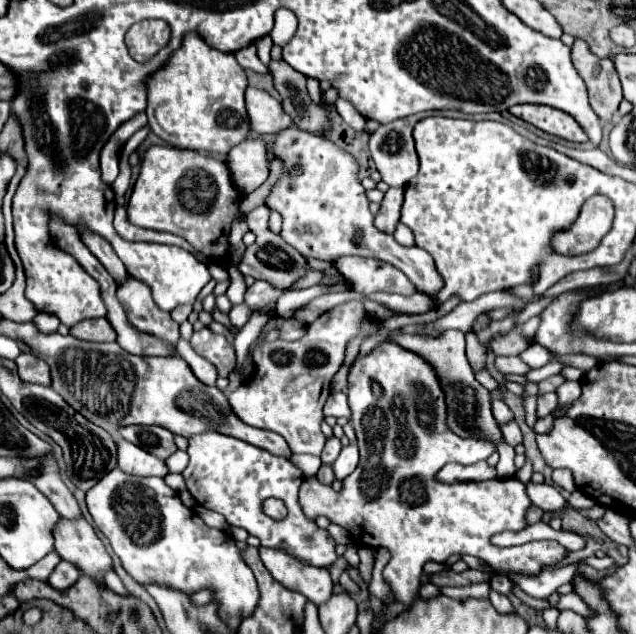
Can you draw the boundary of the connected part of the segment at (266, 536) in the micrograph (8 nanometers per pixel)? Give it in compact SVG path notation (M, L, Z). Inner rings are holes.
M205 431L201 435L189 437L187 453L191 461L183 471L183 477L187 491L199 505L221 513L229 525L247 529L249 535L259 537L263 547L287 551L303 563L327 567L337 559L335 541L325 529L319 529L315 521L309 521L297 503L297 491L303 483L303 473L289 459L271 455L259 447L217 431ZM267 497L285 501L289 515L283 521L271 521L271 517L261 511L261 503Z

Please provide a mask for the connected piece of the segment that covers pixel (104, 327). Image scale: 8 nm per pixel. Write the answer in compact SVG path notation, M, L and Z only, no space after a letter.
M85 319L83 323L77 323L75 327L71 327L71 335L75 335L77 339L99 341L99 343L117 339L117 333L107 319Z

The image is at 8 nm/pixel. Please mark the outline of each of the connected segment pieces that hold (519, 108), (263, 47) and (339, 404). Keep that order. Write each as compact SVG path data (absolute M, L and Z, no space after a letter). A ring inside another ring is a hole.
M513 105L509 109L515 117L535 125L537 129L557 135L561 139L567 141L575 141L575 143L583 143L587 141L585 131L579 127L579 123L565 111L547 107L547 105Z
M265 35L265 37L261 37L261 39L257 39L255 41L255 47L257 47L257 55L259 55L259 59L267 65L269 61L271 61L271 47L273 47L273 41L271 41L271 37L269 35Z
M332 392L330 394L324 405L323 414L325 417L347 417L349 423L352 424L351 410L348 404L348 398L342 392Z

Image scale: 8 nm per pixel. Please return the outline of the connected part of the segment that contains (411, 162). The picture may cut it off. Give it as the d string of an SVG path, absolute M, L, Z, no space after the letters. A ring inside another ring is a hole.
M419 113L419 115L411 115L407 119L399 119L387 125L379 125L373 133L369 133L369 151L375 162L376 169L381 173L381 179L389 185L389 187L405 187L407 181L411 177L417 175L419 171L419 157L417 156L415 143L413 143L413 127L419 119L427 117L427 113Z

